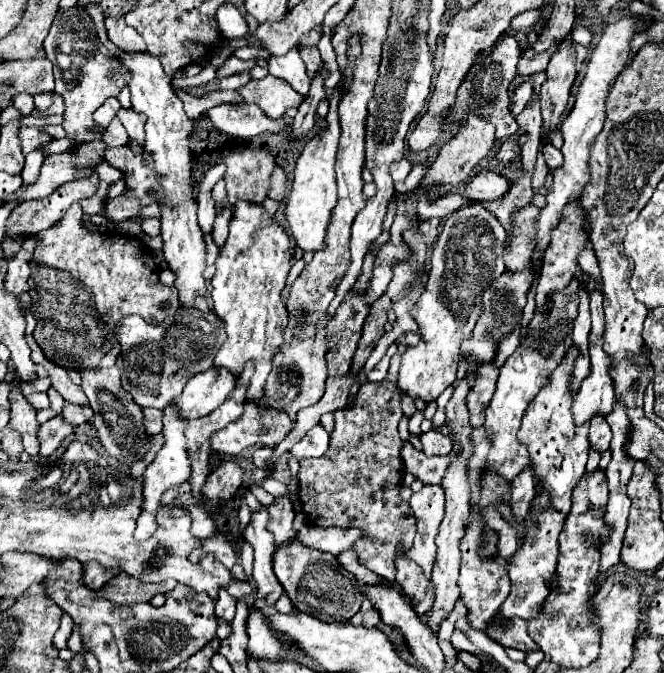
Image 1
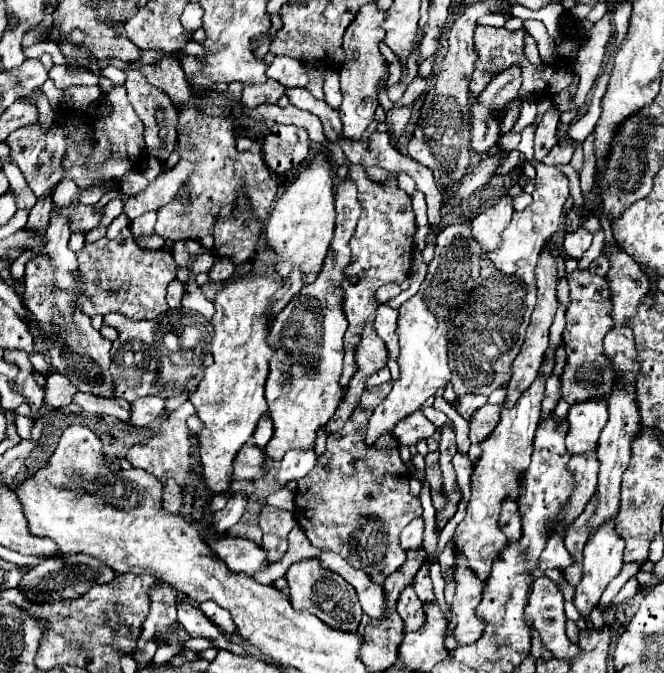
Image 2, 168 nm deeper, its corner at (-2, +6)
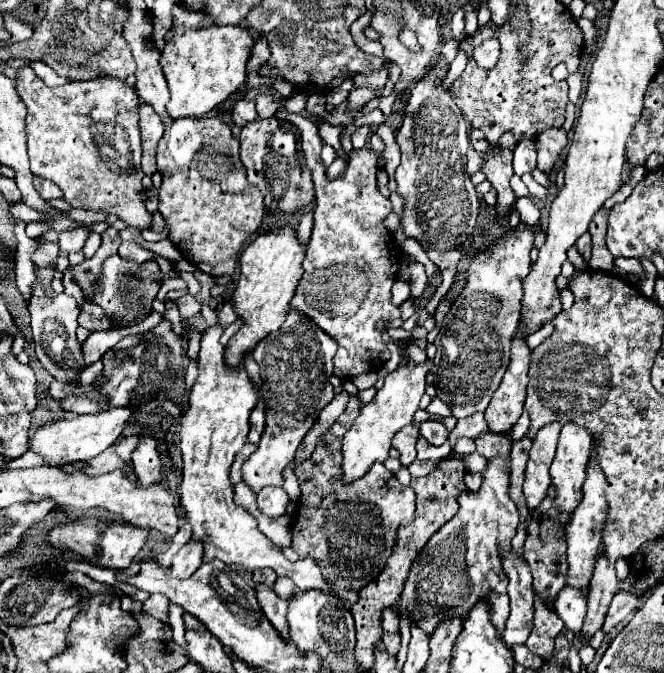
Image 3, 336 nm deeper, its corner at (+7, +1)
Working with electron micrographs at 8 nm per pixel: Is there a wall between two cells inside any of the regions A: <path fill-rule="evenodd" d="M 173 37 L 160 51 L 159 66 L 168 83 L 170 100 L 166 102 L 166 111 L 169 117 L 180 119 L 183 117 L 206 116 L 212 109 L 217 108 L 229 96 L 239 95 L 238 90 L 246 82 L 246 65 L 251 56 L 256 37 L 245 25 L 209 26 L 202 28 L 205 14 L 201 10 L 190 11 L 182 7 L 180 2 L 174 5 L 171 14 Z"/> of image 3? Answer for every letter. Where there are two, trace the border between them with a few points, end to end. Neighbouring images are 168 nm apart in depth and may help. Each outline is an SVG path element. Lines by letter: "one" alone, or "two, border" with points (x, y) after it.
A: one

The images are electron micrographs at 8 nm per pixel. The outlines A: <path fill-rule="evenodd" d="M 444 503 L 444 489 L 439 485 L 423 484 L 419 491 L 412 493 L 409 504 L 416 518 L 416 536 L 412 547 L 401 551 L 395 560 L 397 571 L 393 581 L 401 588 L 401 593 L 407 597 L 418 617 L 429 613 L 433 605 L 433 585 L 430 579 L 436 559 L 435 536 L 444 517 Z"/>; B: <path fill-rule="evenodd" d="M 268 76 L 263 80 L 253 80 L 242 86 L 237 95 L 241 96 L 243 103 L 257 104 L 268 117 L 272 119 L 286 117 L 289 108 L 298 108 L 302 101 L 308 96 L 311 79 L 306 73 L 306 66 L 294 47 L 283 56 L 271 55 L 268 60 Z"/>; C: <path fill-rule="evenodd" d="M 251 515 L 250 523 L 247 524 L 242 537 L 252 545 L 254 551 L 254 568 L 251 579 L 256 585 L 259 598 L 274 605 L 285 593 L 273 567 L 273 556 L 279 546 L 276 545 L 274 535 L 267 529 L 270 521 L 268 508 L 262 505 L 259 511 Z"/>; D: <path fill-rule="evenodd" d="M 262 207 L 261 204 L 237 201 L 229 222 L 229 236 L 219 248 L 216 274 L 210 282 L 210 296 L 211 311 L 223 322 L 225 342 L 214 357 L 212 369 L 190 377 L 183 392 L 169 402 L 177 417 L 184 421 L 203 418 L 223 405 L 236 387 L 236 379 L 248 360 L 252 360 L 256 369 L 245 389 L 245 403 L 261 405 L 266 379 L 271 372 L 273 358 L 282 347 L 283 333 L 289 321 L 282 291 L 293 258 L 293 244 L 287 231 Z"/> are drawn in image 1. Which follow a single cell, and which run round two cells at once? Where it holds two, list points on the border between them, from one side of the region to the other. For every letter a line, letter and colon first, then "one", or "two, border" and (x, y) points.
A: two, border (403, 551), (421, 569), (423, 576), (429, 580)
B: two, border (269, 74), (283, 79), (304, 98)
C: one
D: two, border (213, 367), (223, 368), (235, 379)

